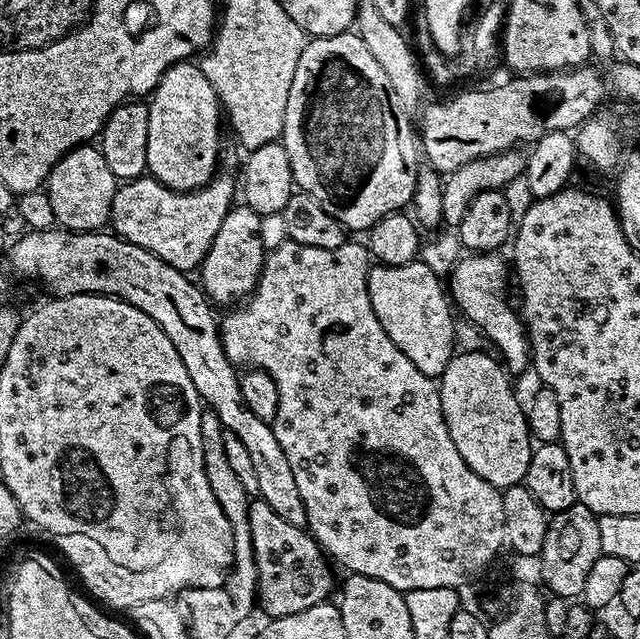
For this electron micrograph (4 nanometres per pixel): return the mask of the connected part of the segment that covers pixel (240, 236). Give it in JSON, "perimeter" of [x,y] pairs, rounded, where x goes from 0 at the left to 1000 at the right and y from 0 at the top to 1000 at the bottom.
{"perimeter":[[[383,321],[363,322],[352,340],[330,393],[314,413],[314,448],[331,476],[367,477],[384,469],[397,457],[414,410],[411,349],[413,344],[405,335]]]}

